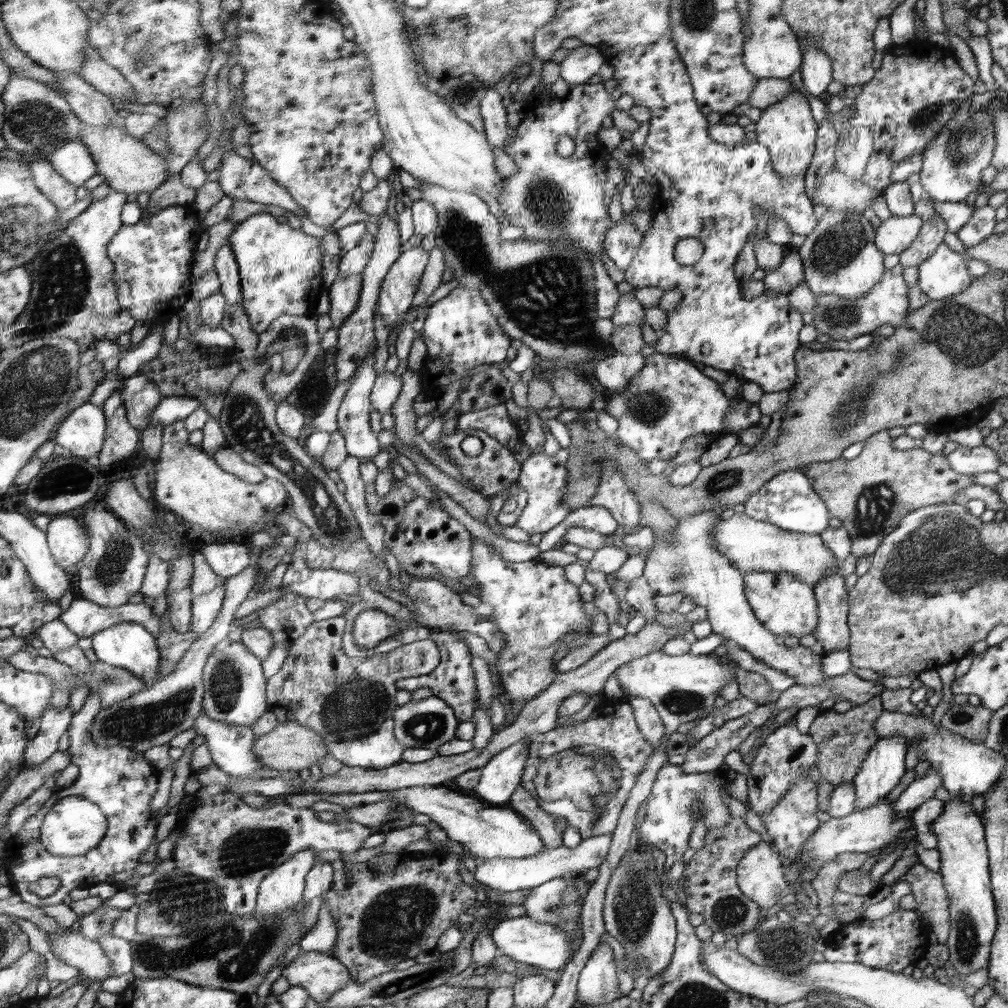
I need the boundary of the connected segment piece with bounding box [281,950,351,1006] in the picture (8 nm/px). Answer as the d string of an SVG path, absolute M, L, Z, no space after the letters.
M302 950L286 964L281 976L292 986L306 989L309 997L322 1006L351 980L351 972L340 959L328 953Z

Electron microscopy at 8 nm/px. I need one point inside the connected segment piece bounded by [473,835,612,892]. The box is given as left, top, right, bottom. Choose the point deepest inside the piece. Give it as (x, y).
(507, 874)

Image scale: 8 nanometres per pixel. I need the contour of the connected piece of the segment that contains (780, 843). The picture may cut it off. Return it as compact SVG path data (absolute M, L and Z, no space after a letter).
M806 774L797 778L784 797L780 798L780 801L767 814L761 816L775 848L780 851L781 855L784 855L784 858L796 859L802 853L804 841L811 838L814 830L819 829L821 823L816 816L817 808L817 786L809 774Z

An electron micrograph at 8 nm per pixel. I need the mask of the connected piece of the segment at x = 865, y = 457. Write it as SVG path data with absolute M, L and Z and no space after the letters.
M889 429L881 430L874 436L868 437L862 452L852 460L840 457L828 462L813 462L805 468L804 473L811 478L812 486L819 491L820 497L830 508L832 516L842 522L842 529L849 536L850 553L856 558L874 555L882 545L883 538L894 532L907 514L926 506L942 504L942 502L952 503L956 494L976 484L973 475L968 476L952 470L945 454L932 454L922 446L910 450L896 450Z

